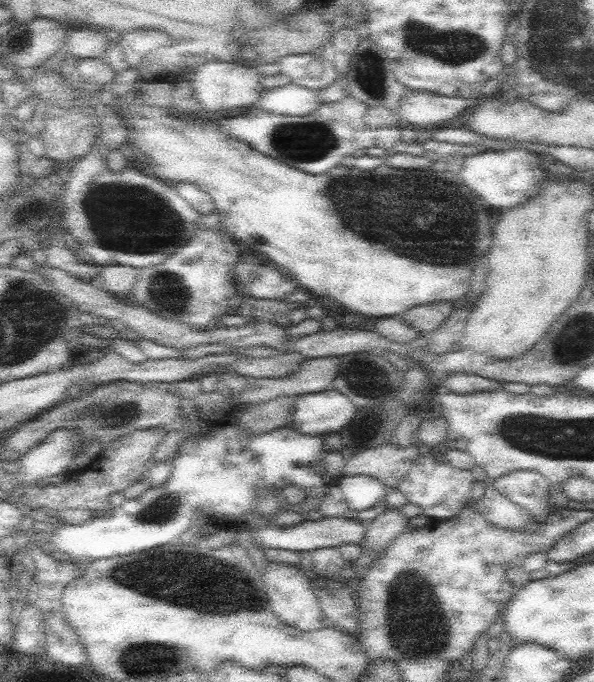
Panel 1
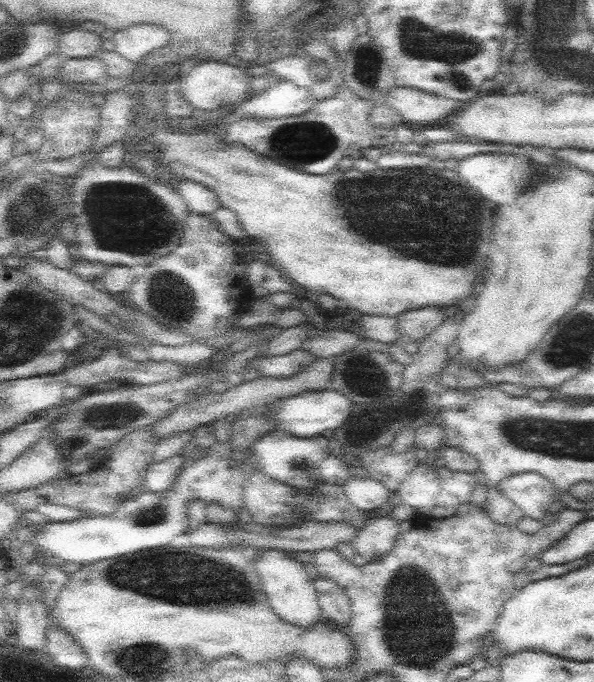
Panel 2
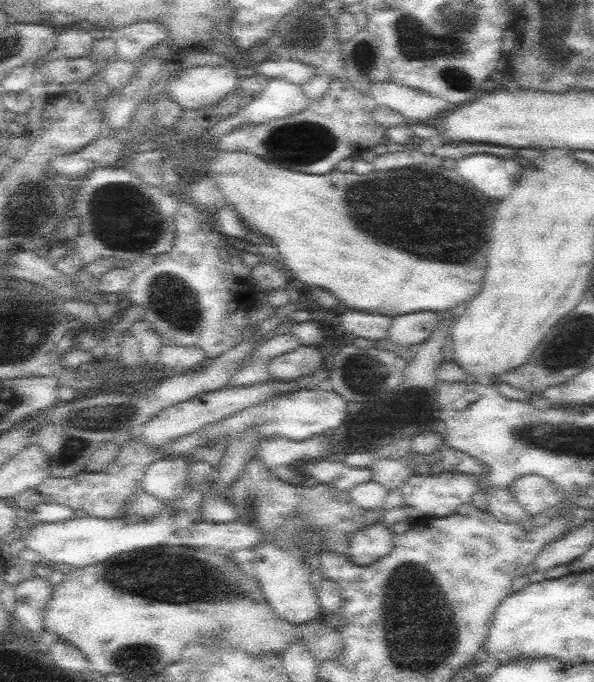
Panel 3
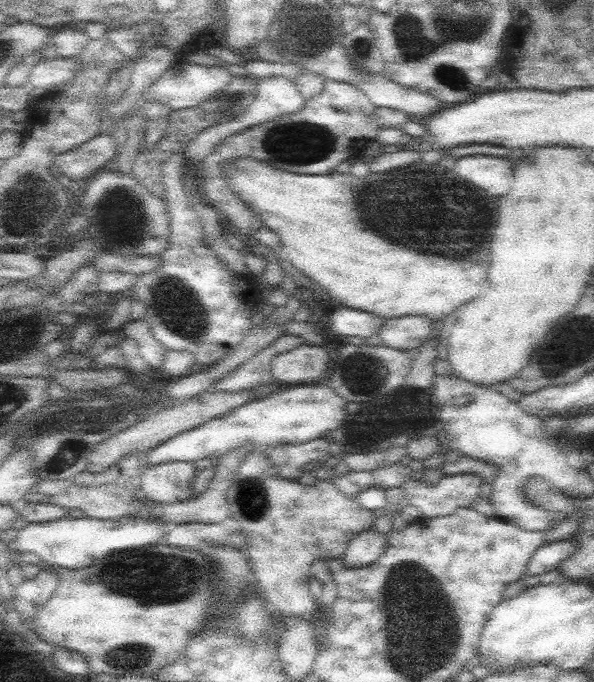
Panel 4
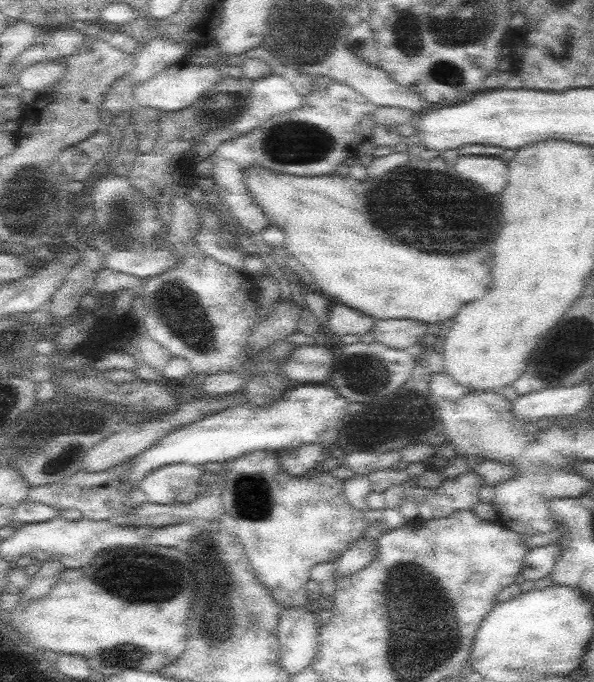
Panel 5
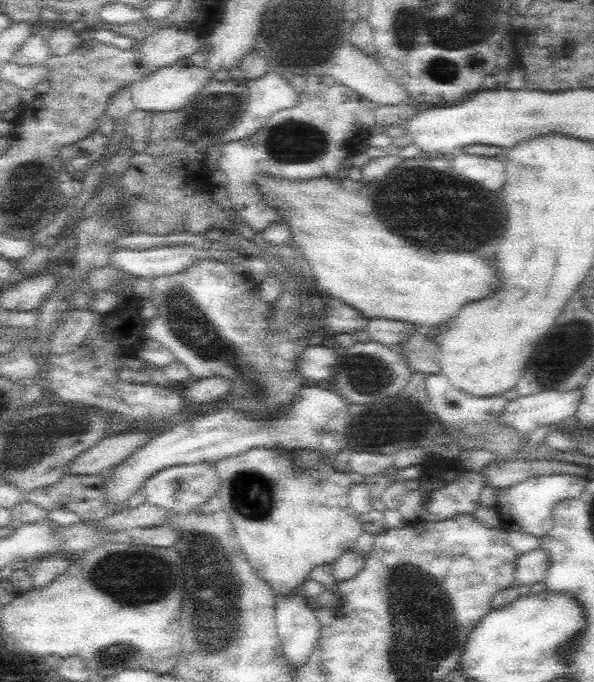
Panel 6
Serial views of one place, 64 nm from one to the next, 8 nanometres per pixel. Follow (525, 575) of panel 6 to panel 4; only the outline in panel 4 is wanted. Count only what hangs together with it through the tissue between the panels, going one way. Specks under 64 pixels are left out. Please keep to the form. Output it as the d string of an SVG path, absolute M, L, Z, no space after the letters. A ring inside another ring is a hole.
M559 540L559 542L543 544L529 558L525 574L527 576L541 576L545 572L555 570L567 556L571 556L575 552L575 548L577 548L577 544L571 542L571 540Z

